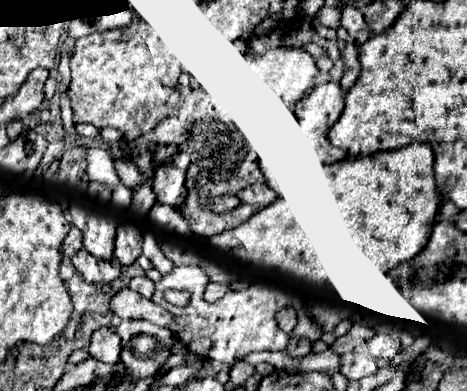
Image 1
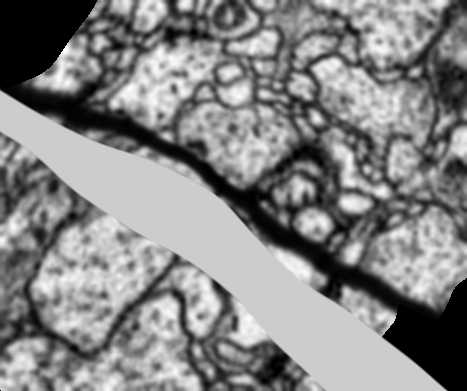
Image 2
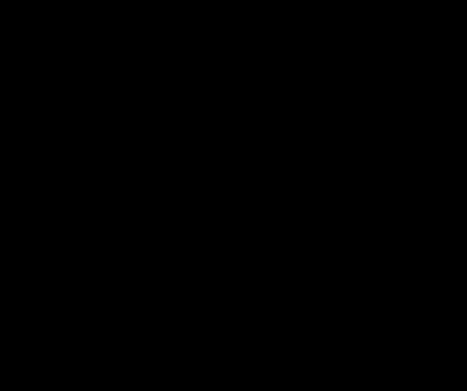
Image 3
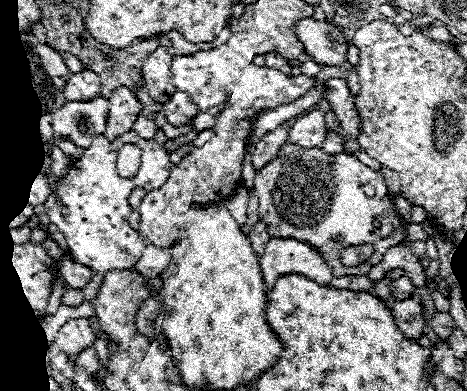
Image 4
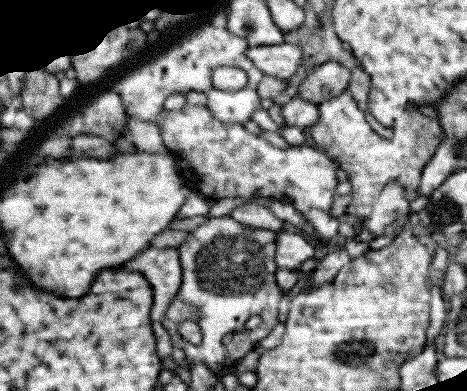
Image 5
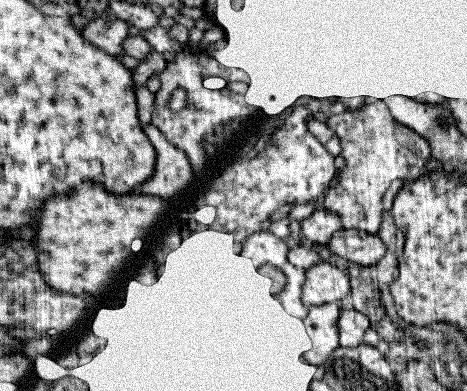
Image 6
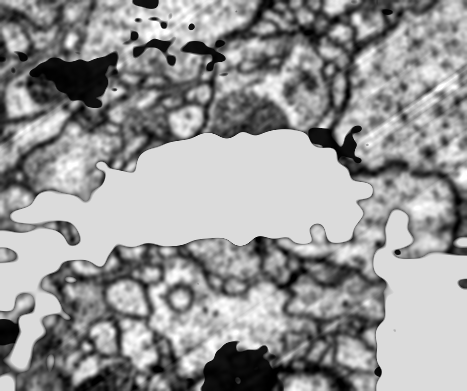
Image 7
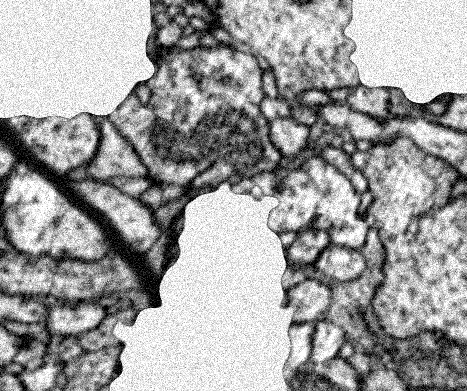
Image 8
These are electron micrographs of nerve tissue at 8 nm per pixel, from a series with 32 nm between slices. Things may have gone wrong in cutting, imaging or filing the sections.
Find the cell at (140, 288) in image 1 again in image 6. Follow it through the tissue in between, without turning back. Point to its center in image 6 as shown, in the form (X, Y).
(301, 257)

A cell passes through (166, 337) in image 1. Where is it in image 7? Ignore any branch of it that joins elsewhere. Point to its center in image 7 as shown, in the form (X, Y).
(139, 345)

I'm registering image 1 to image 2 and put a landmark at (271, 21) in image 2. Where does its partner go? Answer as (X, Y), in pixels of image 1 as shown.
(110, 317)

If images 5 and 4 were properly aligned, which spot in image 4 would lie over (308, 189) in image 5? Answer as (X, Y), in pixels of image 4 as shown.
(259, 93)

